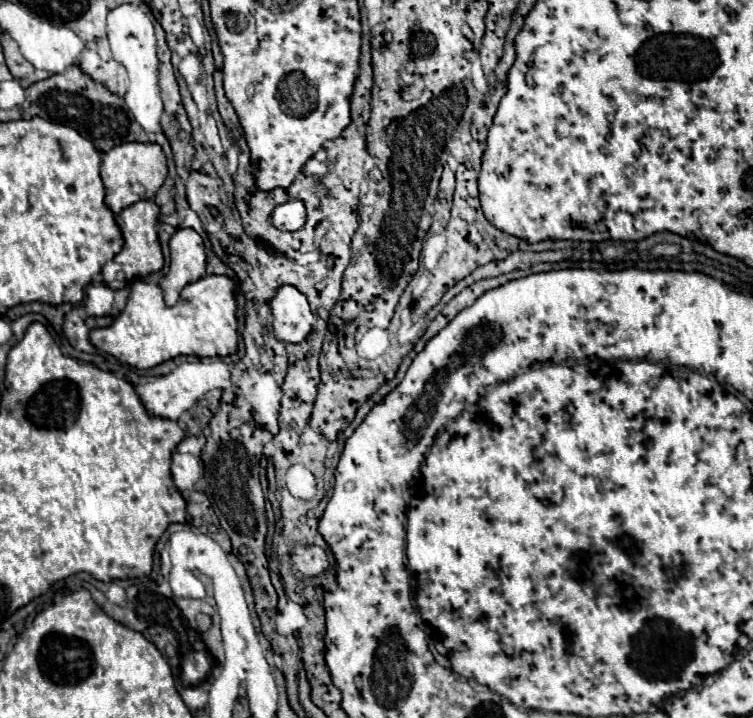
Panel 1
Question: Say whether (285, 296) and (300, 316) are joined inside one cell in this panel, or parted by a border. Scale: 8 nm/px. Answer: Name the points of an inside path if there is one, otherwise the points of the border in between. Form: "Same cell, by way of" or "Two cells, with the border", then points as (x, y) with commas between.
Same cell, by way of (291, 308)

